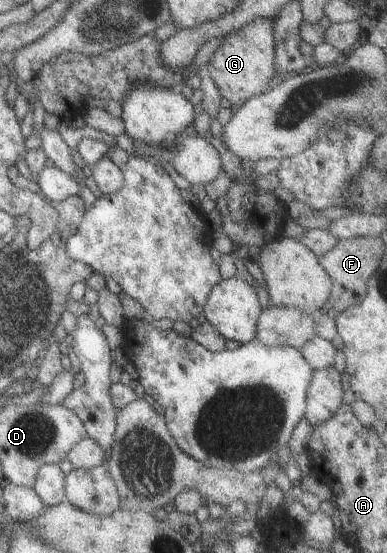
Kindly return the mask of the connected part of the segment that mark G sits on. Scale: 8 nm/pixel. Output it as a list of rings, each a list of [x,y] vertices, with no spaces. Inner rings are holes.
[[[258,18],[246,23],[220,38],[218,49],[210,55],[205,68],[210,79],[218,88],[221,97],[233,107],[242,105],[249,97],[261,94],[278,78],[274,69],[274,39],[271,18]]]

